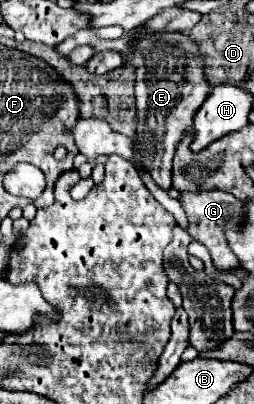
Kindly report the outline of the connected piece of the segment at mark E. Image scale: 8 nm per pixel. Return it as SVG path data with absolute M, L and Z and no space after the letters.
M91 29L77 31L73 37L65 39L55 47L59 55L69 55L77 45L93 45L95 53L119 51L135 67L135 95L137 95L137 137L135 151L137 159L149 167L153 181L163 189L171 189L171 165L175 149L183 135L193 125L193 115L207 99L211 87L203 77L203 59L199 57L199 47L185 33L163 33L163 35L141 35L129 47L129 33L121 39L101 39Z

